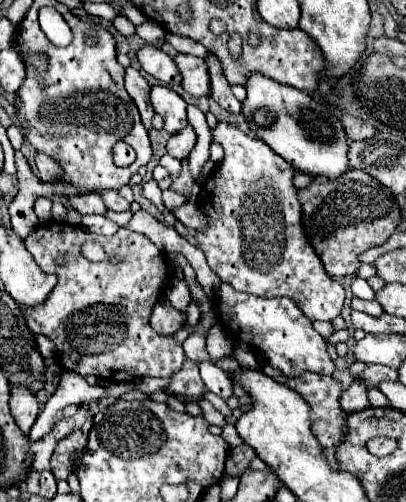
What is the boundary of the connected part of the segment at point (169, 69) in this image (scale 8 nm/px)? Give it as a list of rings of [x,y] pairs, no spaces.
[[[144,46],[138,52],[138,62],[142,64],[142,68],[150,76],[154,76],[156,80],[160,80],[162,84],[174,86],[174,84],[182,82],[182,76],[180,76],[180,70],[178,70],[176,62],[166,52],[162,52],[160,48]]]

